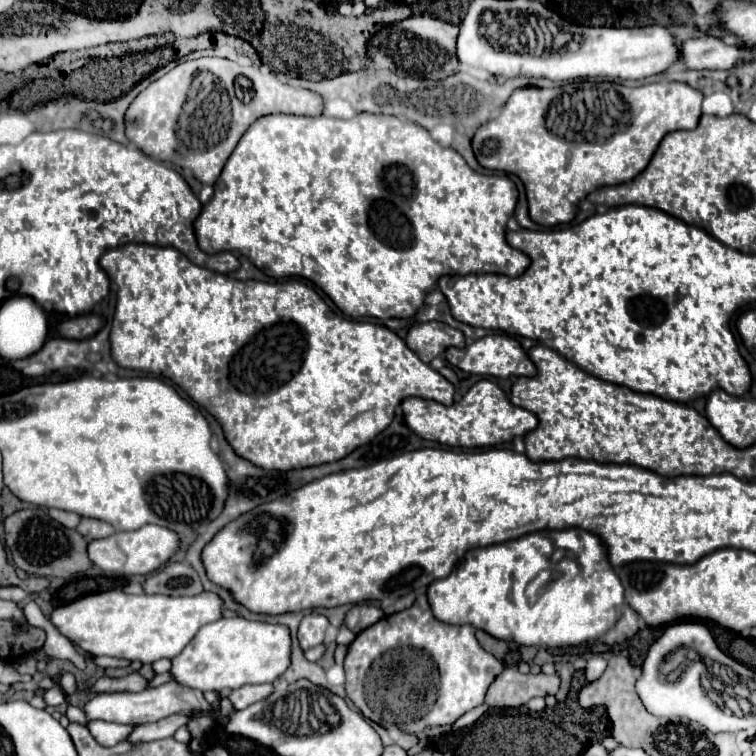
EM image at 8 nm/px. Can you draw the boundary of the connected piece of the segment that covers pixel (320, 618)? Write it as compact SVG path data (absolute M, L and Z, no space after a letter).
M307 614L303 616L301 624L299 624L299 632L297 632L297 640L301 650L309 650L315 648L323 642L325 638L325 630L327 630L329 622L323 614Z

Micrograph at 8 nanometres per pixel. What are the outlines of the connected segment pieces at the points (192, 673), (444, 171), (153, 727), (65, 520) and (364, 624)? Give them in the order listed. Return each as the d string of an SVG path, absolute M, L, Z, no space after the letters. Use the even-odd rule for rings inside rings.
M221 618L203 626L181 654L173 658L171 676L177 684L197 690L227 692L247 684L273 682L289 666L291 638L281 624L251 622L245 618Z
M271 114L271 116L263 116L263 118L259 118L259 120L255 120L253 124L251 124L251 128L243 134L243 138L239 140L239 144L237 144L237 148L231 152L231 156L229 156L229 160L227 160L227 164L225 164L225 168L223 168L223 172L221 172L221 176L219 176L219 180L215 182L215 194L213 194L213 198L211 198L211 202L209 204L205 204L203 206L203 210L201 210L201 214L199 214L199 218L195 220L195 236L197 236L197 242L199 242L199 248L203 250L203 252L207 252L209 254L209 250L211 250L211 254L217 254L217 252L223 252L223 250L229 250L229 252L241 252L243 256L247 256L261 272L265 272L267 276L271 276L271 278L285 278L285 276L299 276L299 278L307 278L307 280L311 280L317 288L321 288L335 304L337 304L337 308L345 314L345 316L349 316L349 318L367 318L367 316L373 316L373 318L381 318L381 320L385 320L385 318L411 318L411 316L415 316L415 312L421 308L421 306L425 306L425 298L427 298L427 294L431 292L431 290L435 290L435 286L437 286L437 282L439 282L439 278L441 276L455 276L455 274L459 274L459 276L465 276L465 274L479 274L479 272L489 272L489 274L505 274L505 276L521 276L525 270L527 270L527 266L531 264L531 260L529 260L529 256L527 254L523 254L521 250L515 250L515 248L511 248L509 244L507 244L507 240L505 240L505 232L507 232L507 220L513 216L513 212L515 212L515 206L517 206L517 198L519 198L519 192L517 192L517 188L515 188L515 184L513 184L513 180L509 180L507 176L487 176L487 174L479 174L479 172L475 172L473 168L469 168L469 164L465 162L465 158L457 152L457 150L453 150L453 148L443 148L437 140L433 140L431 138L431 134L425 130L425 128L421 128L421 126L417 126L417 124L407 124L407 122L401 122L399 118L395 118L395 116L381 116L381 114L375 114L375 116L371 116L371 114L359 114L357 118L353 118L353 120L339 120L339 118L327 118L327 116L315 116L315 118L311 118L311 116L289 116L289 114Z
M171 716L171 718L163 718L159 722L147 722L147 724L135 724L133 732L127 736L129 742L153 742L153 740L161 740L161 738L169 738L173 736L181 726L185 726L189 718L187 716Z
M51 508L51 510L47 510L47 514L49 514L53 520L57 520L59 524L67 526L67 528L75 528L75 526L79 524L79 520L81 520L81 516L79 516L79 514L65 512L65 510L57 510L57 508Z
M365 604L365 606L353 606L347 612L347 616L345 616L345 626L349 630L353 630L355 634L359 634L361 630L365 630L365 628L373 626L375 622L379 622L383 616L385 614L383 614L381 608L375 608L375 606L369 606L369 604Z

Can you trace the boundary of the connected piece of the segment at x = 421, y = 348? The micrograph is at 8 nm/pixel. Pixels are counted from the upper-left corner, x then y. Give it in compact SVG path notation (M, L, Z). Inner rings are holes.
M427 322L415 324L407 334L407 346L425 362L429 364L433 358L441 356L447 348L465 346L463 332L447 326L445 322Z

